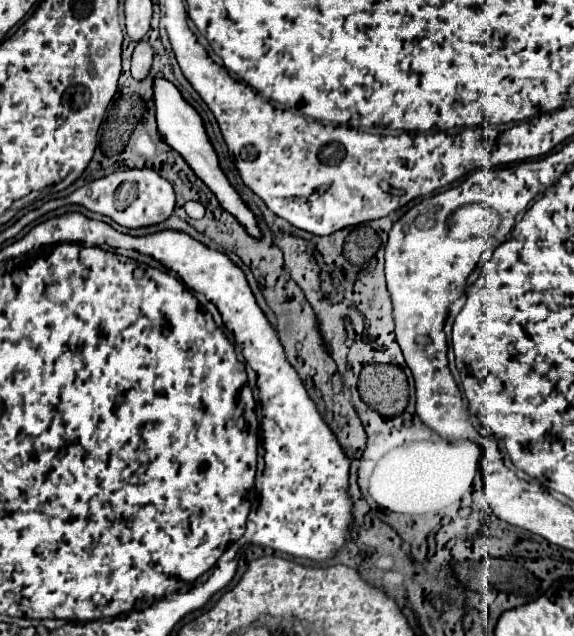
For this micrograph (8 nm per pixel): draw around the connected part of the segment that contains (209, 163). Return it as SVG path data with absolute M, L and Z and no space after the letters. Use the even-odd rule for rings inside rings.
M156 76L154 78L154 104L156 104L156 120L158 120L158 132L160 136L166 140L168 146L172 146L176 152L182 154L182 158L190 164L190 168L196 172L196 176L216 194L216 198L220 200L222 208L228 210L230 214L234 214L238 218L238 222L248 230L248 234L252 234L254 238L260 236L260 230L256 226L256 218L254 214L248 210L248 206L240 200L240 196L236 194L236 190L230 186L228 178L224 176L224 172L220 170L218 166L218 156L206 136L206 130L204 130L204 124L202 124L202 118L200 114L182 98L180 90L168 82L166 78L162 76Z

